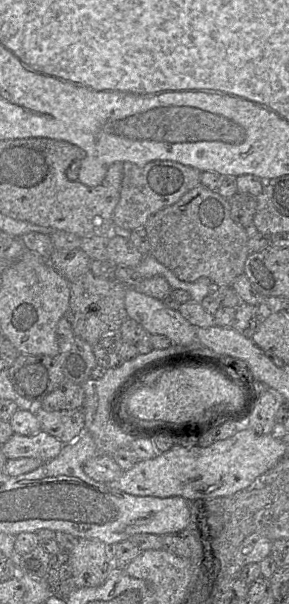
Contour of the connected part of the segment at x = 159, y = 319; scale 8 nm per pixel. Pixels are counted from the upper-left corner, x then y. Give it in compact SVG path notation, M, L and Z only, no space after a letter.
M127 288L125 309L127 318L138 322L150 335L164 335L178 346L197 342L197 326L187 321L178 309L169 307L164 300Z

